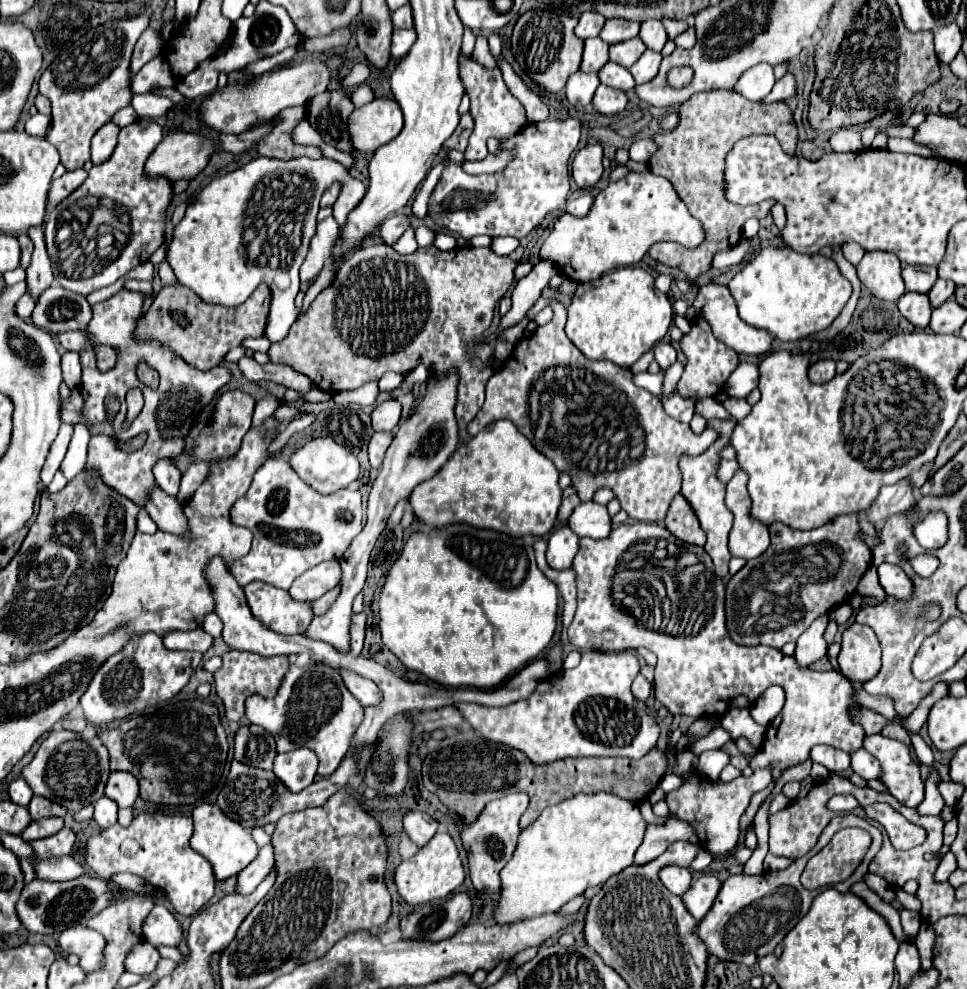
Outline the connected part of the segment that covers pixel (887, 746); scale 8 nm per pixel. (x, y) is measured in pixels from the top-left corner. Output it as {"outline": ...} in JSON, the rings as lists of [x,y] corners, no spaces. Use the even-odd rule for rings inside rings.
{"outline":[[[874,734],[874,736],[866,736],[864,738],[864,750],[868,750],[874,758],[878,758],[880,762],[880,782],[888,788],[888,792],[902,800],[906,798],[908,790],[912,794],[918,794],[918,804],[922,802],[922,792],[924,792],[924,782],[920,778],[920,766],[914,762],[914,758],[910,756],[910,748],[900,742],[900,740],[890,740],[884,738],[882,734]],[[906,774],[910,774],[912,780],[916,780],[914,788],[906,786]]]}

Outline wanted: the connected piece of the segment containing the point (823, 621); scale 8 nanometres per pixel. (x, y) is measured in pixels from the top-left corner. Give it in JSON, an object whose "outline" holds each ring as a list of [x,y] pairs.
{"outline":[[[828,612],[824,616],[818,616],[810,628],[798,638],[798,646],[796,646],[796,654],[794,658],[798,660],[800,666],[810,666],[812,662],[816,662],[818,658],[826,656],[826,648],[828,644],[824,642],[822,634],[826,630],[826,624],[828,624]]]}

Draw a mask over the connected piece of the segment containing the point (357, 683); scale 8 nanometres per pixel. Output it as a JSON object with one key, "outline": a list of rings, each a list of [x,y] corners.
{"outline":[[[340,670],[340,676],[342,676],[346,688],[354,694],[354,698],[364,708],[370,706],[370,704],[378,704],[380,702],[380,698],[382,698],[380,690],[378,690],[378,686],[372,680],[364,678],[364,676],[358,676],[356,672],[344,672],[344,670]]]}

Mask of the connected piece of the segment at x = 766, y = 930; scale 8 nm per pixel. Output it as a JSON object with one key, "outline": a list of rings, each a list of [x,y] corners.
{"outline":[[[846,814],[846,816],[836,816],[826,830],[822,832],[818,844],[812,848],[812,852],[808,852],[808,856],[798,858],[792,866],[788,866],[786,870],[778,870],[778,872],[766,872],[760,876],[746,876],[746,874],[738,874],[738,876],[730,876],[722,888],[718,898],[714,900],[712,910],[708,910],[708,916],[704,916],[704,920],[698,922],[696,926],[696,936],[704,942],[708,954],[716,956],[722,962],[736,962],[736,964],[744,964],[744,966],[752,966],[756,964],[762,956],[772,954],[774,948],[784,940],[784,936],[790,932],[790,928],[794,924],[800,922],[800,918],[808,912],[812,900],[816,898],[818,892],[814,890],[806,890],[800,884],[800,874],[804,872],[806,862],[820,852],[830,840],[832,836],[842,830],[842,828],[862,828],[872,836],[872,844],[864,856],[864,860],[860,862],[860,866],[856,868],[856,874],[852,874],[846,882],[840,882],[840,892],[848,892],[852,884],[864,880],[864,874],[868,872],[868,864],[870,860],[876,856],[876,852],[882,846],[882,834],[876,826],[872,826],[870,822],[866,822],[860,816],[854,814]]]}

